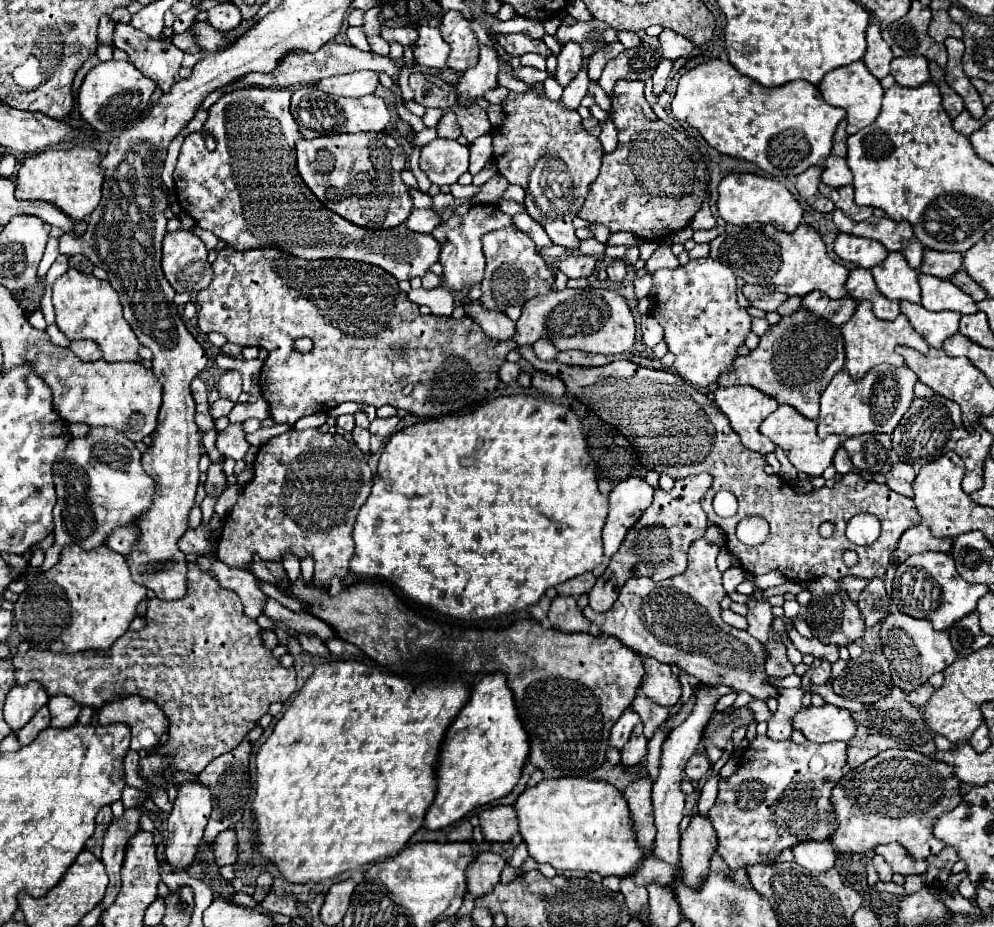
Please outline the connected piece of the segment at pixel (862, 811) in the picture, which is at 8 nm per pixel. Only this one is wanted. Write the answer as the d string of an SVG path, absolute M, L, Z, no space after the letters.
M902 749L882 751L882 753L878 753L876 757L872 757L870 761L858 765L856 769L850 769L850 771L840 779L840 783L834 787L834 791L832 791L832 803L834 803L834 807L836 807L836 819L840 819L840 823L838 823L836 835L832 835L830 841L832 841L832 845L834 845L834 849L836 849L838 853L848 853L848 855L850 855L850 853L866 853L866 851L872 851L872 849L874 849L876 845L880 845L880 843L900 843L900 845L904 845L904 847L908 849L908 853L910 853L914 859L926 859L926 857L930 857L930 855L936 855L936 853L940 853L946 845L944 845L940 839L934 837L932 827L934 827L934 823L936 823L938 817L942 817L944 813L952 811L952 807L958 807L958 805L960 805L960 801L962 801L960 787L962 787L962 783L956 779L954 769L952 769L952 765L948 765L948 763L936 761L936 759L932 759L932 757L920 755L920 753L910 751L910 749L906 749L906 751L902 751Z

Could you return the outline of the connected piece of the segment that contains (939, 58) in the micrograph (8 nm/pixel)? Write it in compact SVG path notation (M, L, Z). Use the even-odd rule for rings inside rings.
M912 1L910 11L902 19L882 29L882 39L890 45L894 57L922 55L928 61L936 61L944 69L946 47L942 43L936 43L928 35L928 25L930 25L930 9L920 1Z

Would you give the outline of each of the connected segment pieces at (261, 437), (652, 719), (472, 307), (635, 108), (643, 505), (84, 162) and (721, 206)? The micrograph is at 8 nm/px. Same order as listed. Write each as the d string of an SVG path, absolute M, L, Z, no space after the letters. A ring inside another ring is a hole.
M280 424L264 427L255 433L246 434L246 439L253 446L262 446L276 435L280 435Z
M638 695L634 699L632 709L640 715L640 719L644 723L644 735L648 741L652 739L656 729L668 719L668 711L670 711L666 707L656 707L656 703L648 703L648 699L644 699L644 695Z
M466 301L464 311L470 319L474 319L474 323L478 323L482 327L482 331L492 337L492 339L512 339L514 337L514 321L508 319L502 311L494 311L494 309L486 309L482 307L482 303L478 301Z
M616 81L610 113L618 129L618 147L602 157L598 179L590 185L578 217L616 231L660 241L686 227L706 197L706 163L698 147L660 121L644 97L642 81Z
M630 477L620 481L608 495L608 519L602 531L604 555L612 557L622 545L630 527L642 517L642 513L652 505L654 489L640 477Z
M72 147L72 149L48 149L38 155L24 159L16 175L16 199L20 201L46 201L64 211L70 219L86 219L100 203L102 179L100 153L92 147Z
M730 173L718 185L718 215L730 225L772 223L778 229L792 233L802 221L802 207L794 195L774 179L750 173Z

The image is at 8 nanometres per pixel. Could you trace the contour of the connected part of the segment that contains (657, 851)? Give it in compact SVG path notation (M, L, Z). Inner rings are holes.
M696 683L694 687L694 697L696 703L692 707L692 711L688 713L688 717L670 731L668 739L662 745L662 755L660 755L660 773L658 779L654 781L654 789L652 789L652 803L654 803L654 819L656 819L656 827L658 827L658 835L654 841L654 855L666 863L672 863L674 867L680 861L680 831L678 825L682 821L682 809L684 809L684 793L680 791L680 781L682 781L682 771L686 761L698 751L698 743L702 739L702 733L716 709L716 703L722 695L732 693L730 687L724 685L708 685L708 689L702 689L702 683Z

